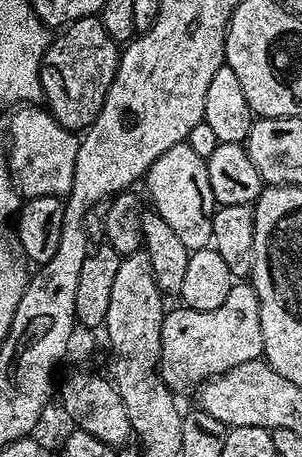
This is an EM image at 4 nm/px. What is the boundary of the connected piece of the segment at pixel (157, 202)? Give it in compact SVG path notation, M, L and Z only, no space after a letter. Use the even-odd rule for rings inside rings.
M189 142L177 143L168 149L147 169L144 176L146 191L150 194L149 206L168 221L168 225L180 236L180 241L191 251L209 247L212 243L212 221L216 204L212 197L212 185L208 185L208 169L205 159L190 148Z

